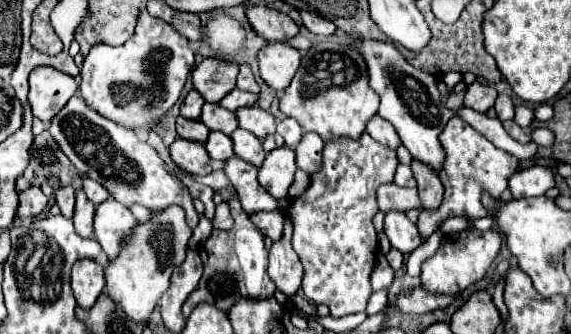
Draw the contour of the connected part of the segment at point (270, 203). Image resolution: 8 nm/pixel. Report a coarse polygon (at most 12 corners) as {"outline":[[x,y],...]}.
{"outline":[[234,155],[224,173],[248,215],[274,211],[276,199],[258,185],[258,167]]}

